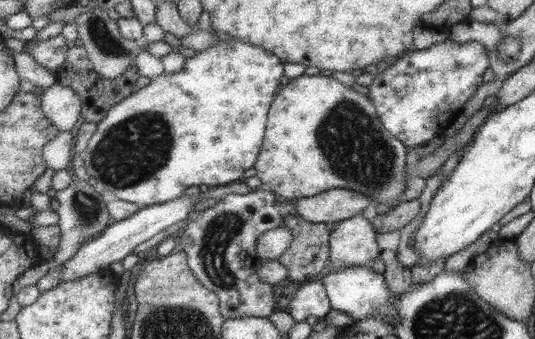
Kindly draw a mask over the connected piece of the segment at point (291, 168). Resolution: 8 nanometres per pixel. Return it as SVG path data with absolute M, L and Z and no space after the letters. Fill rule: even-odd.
M308 72L298 78L291 79L291 82L284 86L280 93L276 94L272 109L268 115L267 132L264 134L264 145L260 150L259 160L254 165L254 168L256 170L256 176L261 179L263 187L266 190L272 191L278 199L300 199L324 193L329 189L345 188L345 190L353 190L353 192L359 192L359 194L367 196L369 200L373 200L373 203L377 205L395 204L397 198L405 192L405 164L407 164L405 158L407 158L407 148L381 123L379 116L376 114L376 106L371 99L341 84L337 79L322 75L313 76Z

